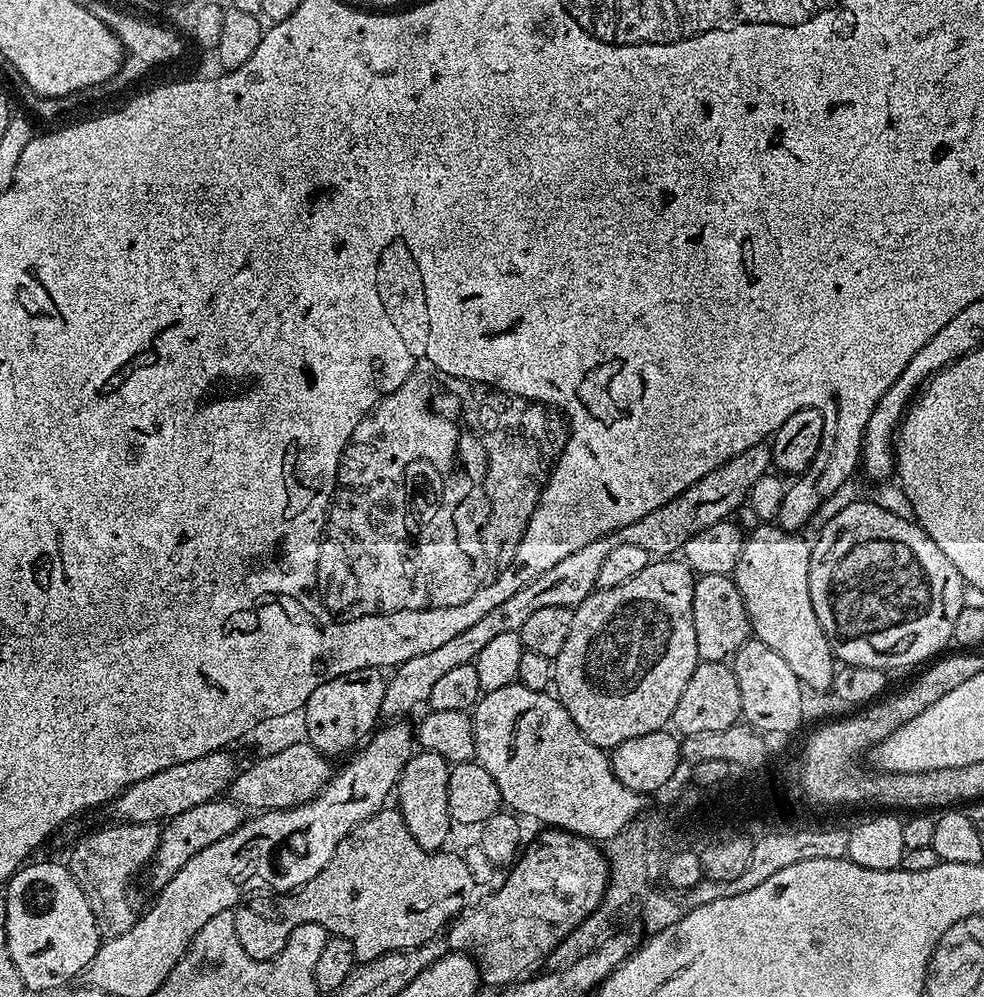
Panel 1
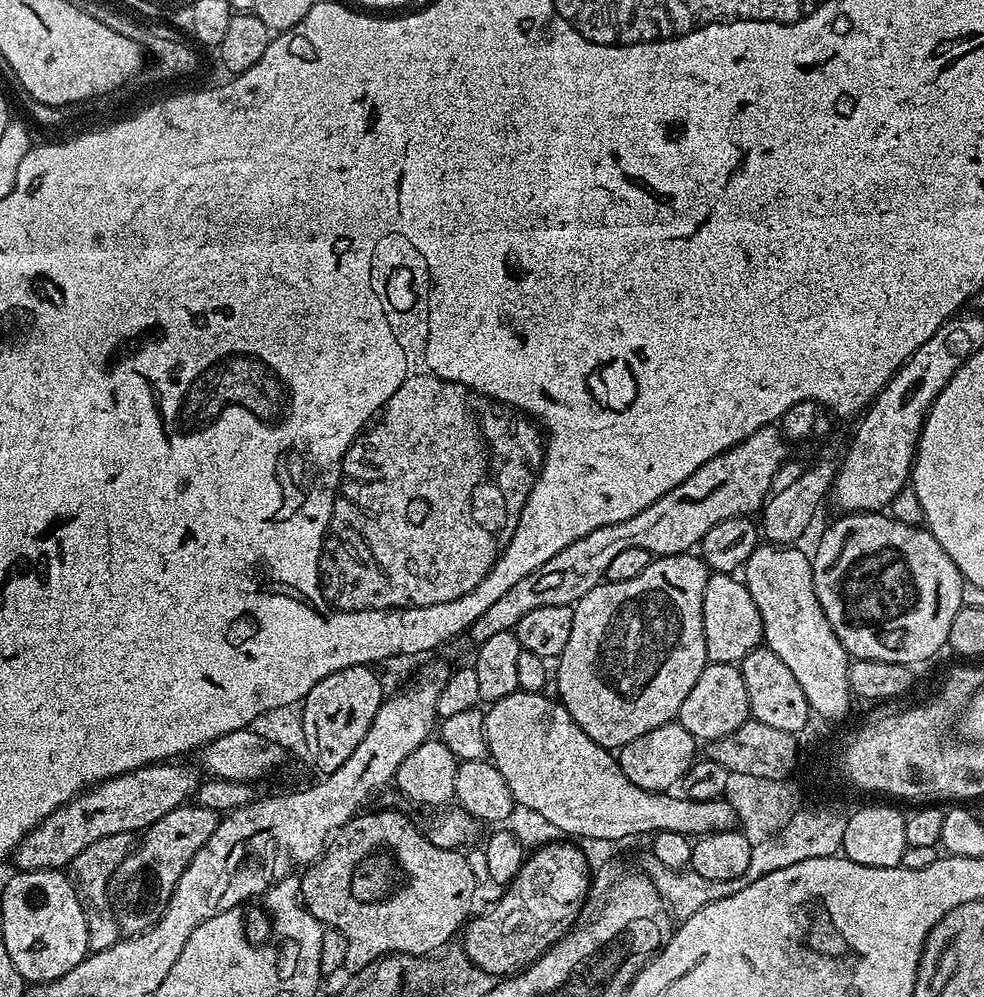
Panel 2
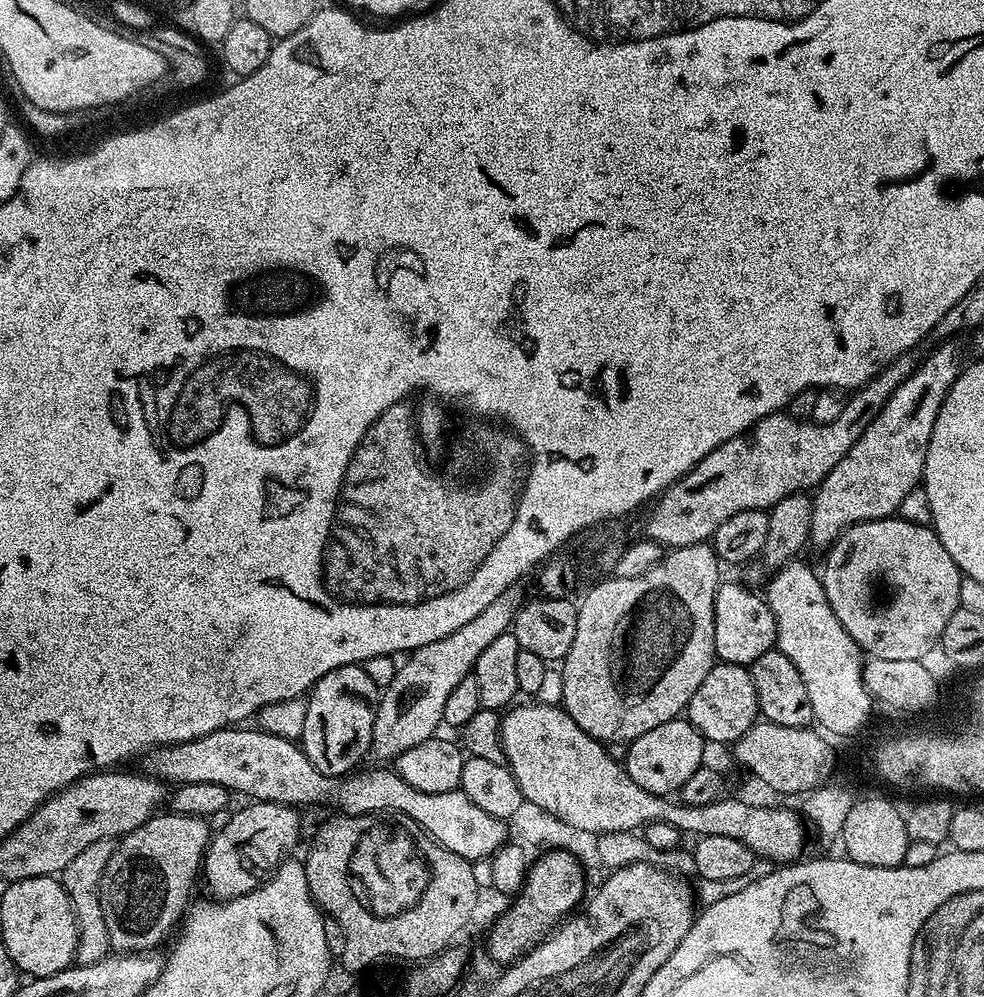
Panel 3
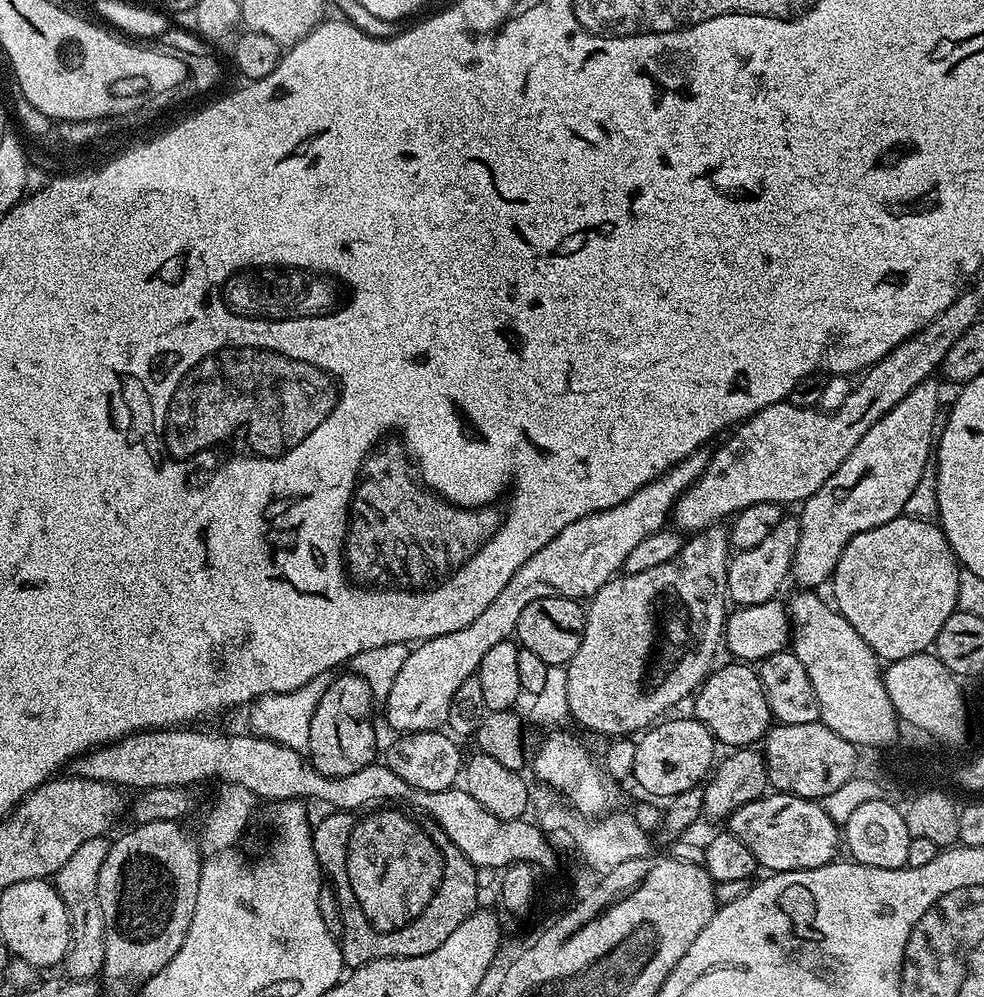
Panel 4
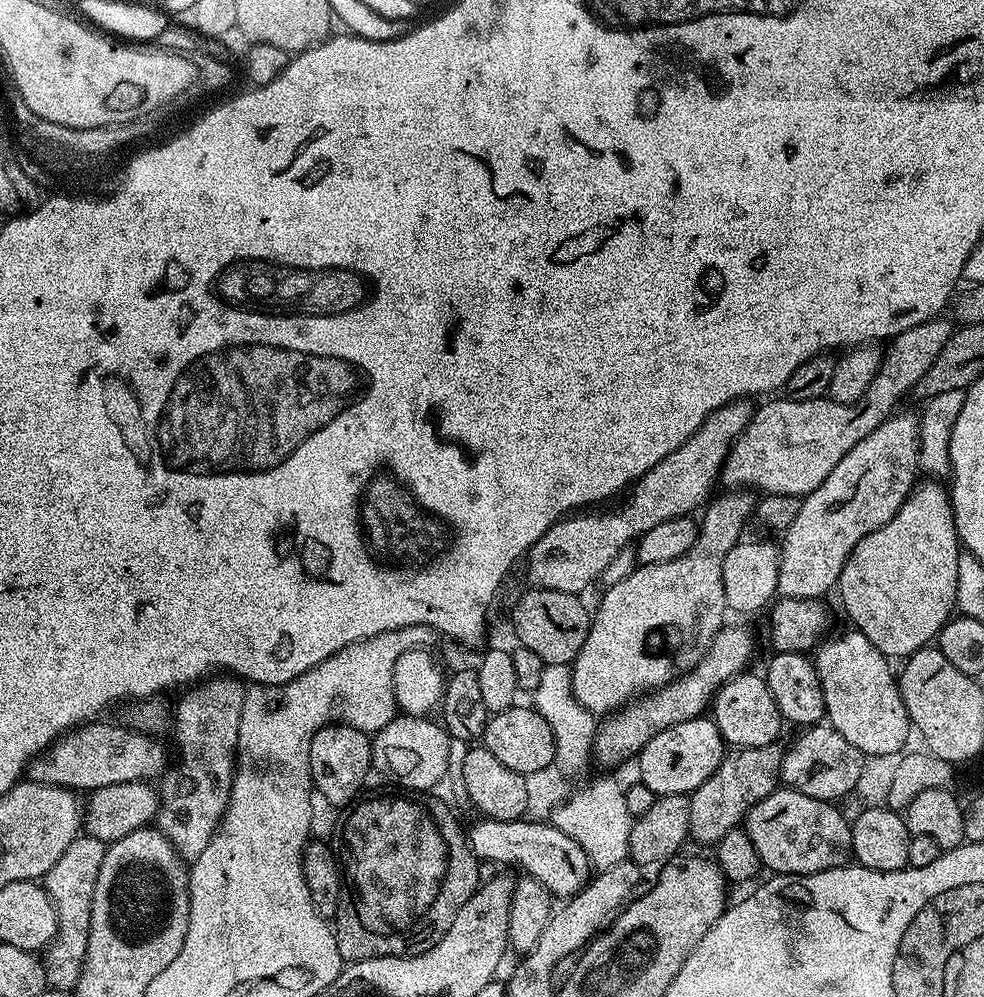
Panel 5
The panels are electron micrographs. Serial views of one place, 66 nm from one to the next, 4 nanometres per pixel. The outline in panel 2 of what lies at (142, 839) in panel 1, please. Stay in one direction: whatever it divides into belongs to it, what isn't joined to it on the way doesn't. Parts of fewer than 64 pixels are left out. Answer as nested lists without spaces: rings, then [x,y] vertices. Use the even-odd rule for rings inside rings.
[[[131,832],[103,836],[98,838],[98,842],[90,842],[90,846],[86,846],[86,850],[82,850],[82,854],[75,856],[66,869],[80,899],[82,914],[86,914],[88,946],[92,952],[106,950],[122,939],[122,933],[112,909],[110,889],[112,875],[118,870],[120,863],[128,857],[128,853],[132,851],[133,847],[134,836]]]

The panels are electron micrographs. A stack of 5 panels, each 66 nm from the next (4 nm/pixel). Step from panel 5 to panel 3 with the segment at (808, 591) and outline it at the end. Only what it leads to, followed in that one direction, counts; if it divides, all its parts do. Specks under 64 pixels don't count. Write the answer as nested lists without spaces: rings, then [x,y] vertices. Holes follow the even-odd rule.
[[[952,338],[945,339],[943,342],[940,342],[940,345],[938,345],[937,348],[921,362],[921,364],[919,361],[919,363],[913,367],[910,375],[908,375],[908,377],[905,378],[898,387],[896,387],[894,394],[890,394],[890,398],[886,402],[886,406],[882,406],[882,410],[875,418],[872,419],[870,426],[866,426],[866,430],[862,430],[862,434],[858,438],[858,442],[854,442],[854,446],[850,446],[850,450],[846,454],[846,458],[842,458],[842,462],[838,462],[838,466],[834,466],[834,470],[830,470],[830,474],[826,474],[824,481],[822,481],[815,489],[814,495],[811,497],[812,517],[810,518],[808,525],[806,525],[809,541],[811,541],[813,545],[816,543],[821,550],[827,550],[832,547],[833,542],[841,536],[844,529],[847,528],[849,524],[861,524],[867,520],[887,520],[895,517],[897,513],[899,513],[896,511],[903,506],[904,499],[906,499],[907,496],[915,490],[915,488],[917,491],[918,485],[921,483],[924,474],[926,450],[930,446],[930,434],[934,430],[936,415],[942,406],[942,402],[946,398],[946,394],[950,390],[950,386],[957,380],[962,371],[962,363],[960,364],[960,348],[955,344],[956,342],[957,341]]]

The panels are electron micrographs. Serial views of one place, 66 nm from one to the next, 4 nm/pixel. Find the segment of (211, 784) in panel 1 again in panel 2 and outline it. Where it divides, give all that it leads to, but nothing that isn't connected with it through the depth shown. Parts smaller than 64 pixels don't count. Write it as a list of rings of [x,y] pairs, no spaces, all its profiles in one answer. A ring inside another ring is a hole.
[[[188,762],[147,764],[138,770],[130,770],[126,774],[115,776],[89,787],[58,810],[54,810],[54,814],[50,814],[37,828],[30,830],[26,834],[26,838],[22,838],[22,842],[12,853],[11,863],[16,863],[15,867],[21,872],[50,870],[51,868],[64,870],[71,864],[75,856],[82,854],[82,850],[86,850],[86,846],[90,846],[90,842],[98,842],[98,838],[110,834],[126,834],[127,832],[143,833],[151,824],[158,822],[158,818],[170,814],[170,810],[181,808],[195,797],[196,790],[202,783],[202,776],[195,767],[192,769],[190,765],[184,763]]]

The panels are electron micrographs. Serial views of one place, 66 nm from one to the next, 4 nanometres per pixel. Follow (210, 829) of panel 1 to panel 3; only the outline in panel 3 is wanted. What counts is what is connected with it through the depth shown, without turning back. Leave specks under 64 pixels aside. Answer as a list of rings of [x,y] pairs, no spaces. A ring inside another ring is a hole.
[[[164,810],[117,843],[100,883],[106,930],[117,953],[159,949],[172,927],[174,932],[185,919],[190,908],[188,899],[196,880],[198,884],[204,853],[210,843],[208,824],[202,816]]]

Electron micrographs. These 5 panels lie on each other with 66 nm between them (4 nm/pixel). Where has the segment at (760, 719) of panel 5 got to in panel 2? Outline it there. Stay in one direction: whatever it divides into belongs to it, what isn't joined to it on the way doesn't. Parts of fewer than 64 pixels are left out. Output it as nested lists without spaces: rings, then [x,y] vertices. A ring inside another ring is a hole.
[[[709,662],[698,674],[698,682],[694,682],[690,694],[686,694],[686,702],[682,702],[679,724],[698,742],[720,740],[726,734],[738,730],[750,719],[748,699],[746,698],[746,682],[742,682],[742,674],[735,664],[714,664]]]

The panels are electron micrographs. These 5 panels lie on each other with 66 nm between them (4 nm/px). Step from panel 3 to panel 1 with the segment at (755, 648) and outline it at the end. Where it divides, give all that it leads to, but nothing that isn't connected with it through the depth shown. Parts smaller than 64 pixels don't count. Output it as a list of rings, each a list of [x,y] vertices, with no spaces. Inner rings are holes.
[[[706,574],[694,586],[694,638],[698,638],[701,661],[727,661],[750,638],[750,621],[744,600],[731,575]]]

